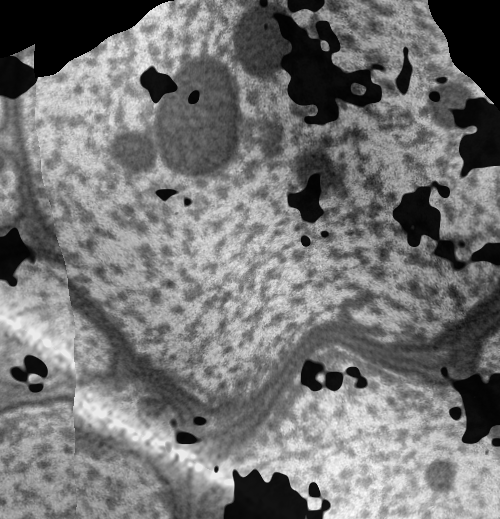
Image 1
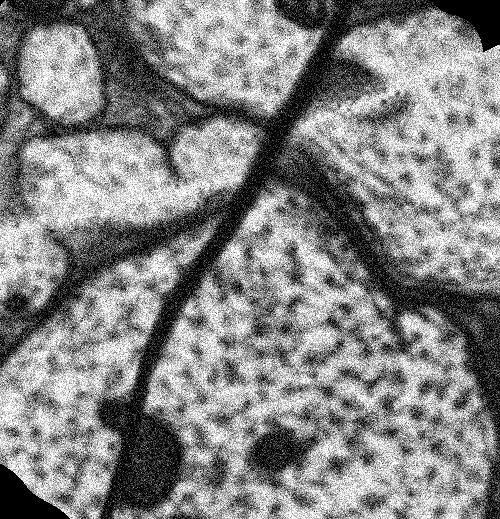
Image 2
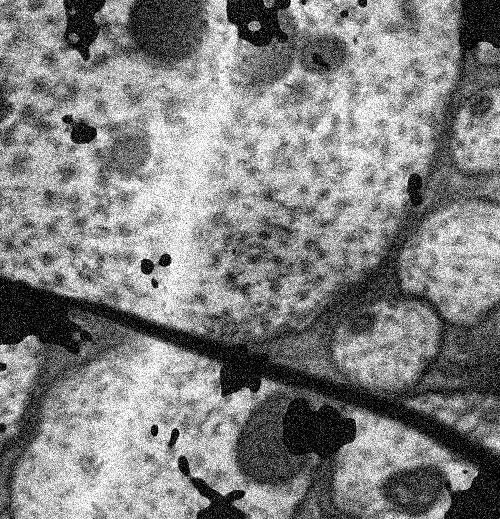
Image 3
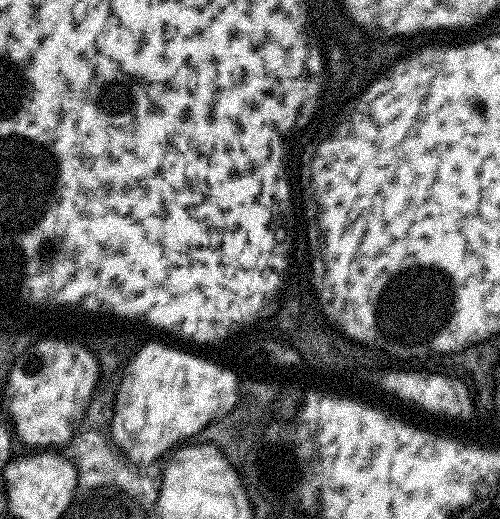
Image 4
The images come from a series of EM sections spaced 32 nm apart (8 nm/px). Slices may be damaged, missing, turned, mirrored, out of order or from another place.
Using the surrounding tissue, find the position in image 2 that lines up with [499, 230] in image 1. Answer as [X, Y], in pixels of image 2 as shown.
[480, 480]

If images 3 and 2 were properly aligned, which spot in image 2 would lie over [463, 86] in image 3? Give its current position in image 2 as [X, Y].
[22, 329]

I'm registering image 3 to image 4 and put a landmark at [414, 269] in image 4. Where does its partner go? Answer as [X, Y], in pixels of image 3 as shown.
[245, 428]

